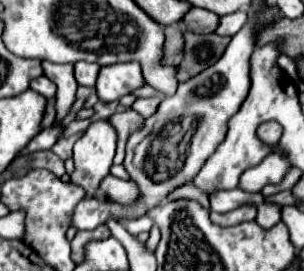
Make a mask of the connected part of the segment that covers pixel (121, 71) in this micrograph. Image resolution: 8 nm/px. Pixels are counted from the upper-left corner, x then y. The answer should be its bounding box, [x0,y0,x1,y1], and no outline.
[95,63,145,103]

